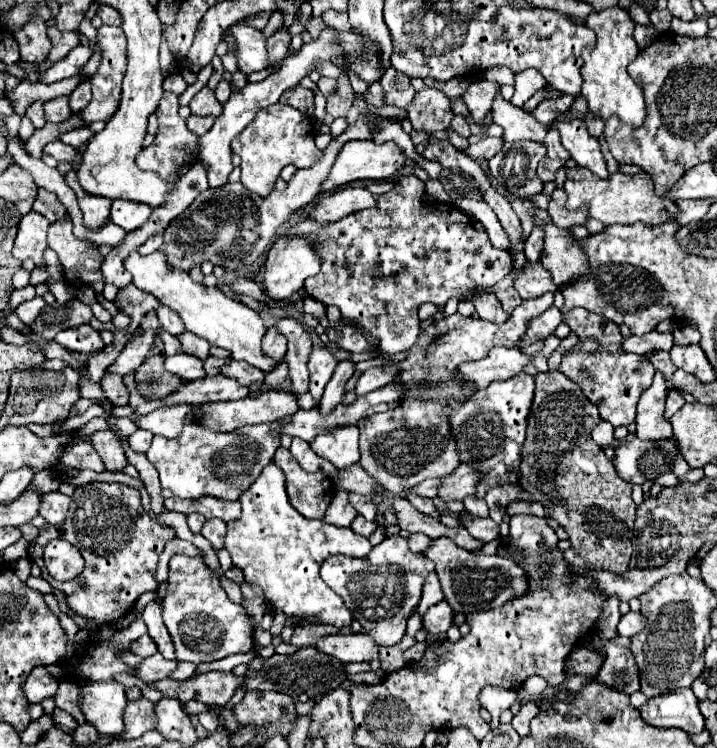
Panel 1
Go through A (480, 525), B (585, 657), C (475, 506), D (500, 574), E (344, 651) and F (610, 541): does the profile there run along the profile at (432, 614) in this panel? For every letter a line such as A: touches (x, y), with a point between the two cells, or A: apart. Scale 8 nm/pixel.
A: apart
B: apart
C: apart
D: touches (449, 604)
E: apart
F: apart

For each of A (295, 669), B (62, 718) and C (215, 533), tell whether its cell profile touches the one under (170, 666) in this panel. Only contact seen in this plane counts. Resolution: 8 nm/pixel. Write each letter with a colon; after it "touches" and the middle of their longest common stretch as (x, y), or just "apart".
A: apart
B: apart
C: apart

